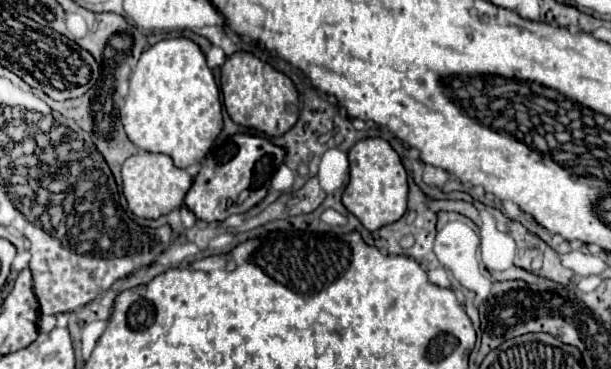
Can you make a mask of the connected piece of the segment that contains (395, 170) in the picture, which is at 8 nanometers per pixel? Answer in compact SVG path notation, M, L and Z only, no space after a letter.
M365 138L359 140L349 150L351 176L343 192L345 208L355 214L367 230L377 230L385 224L397 222L407 210L407 172L399 160L399 154L383 138Z

